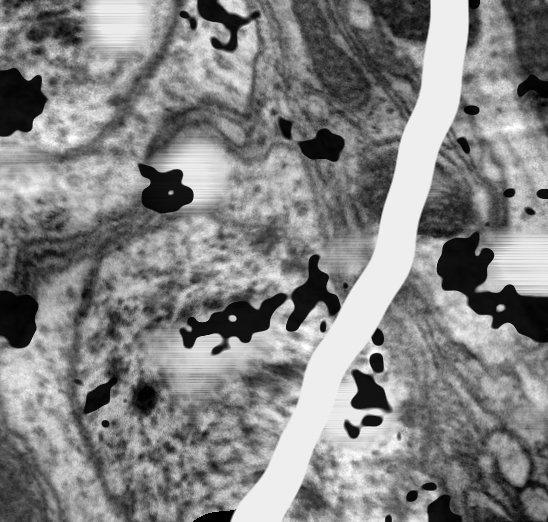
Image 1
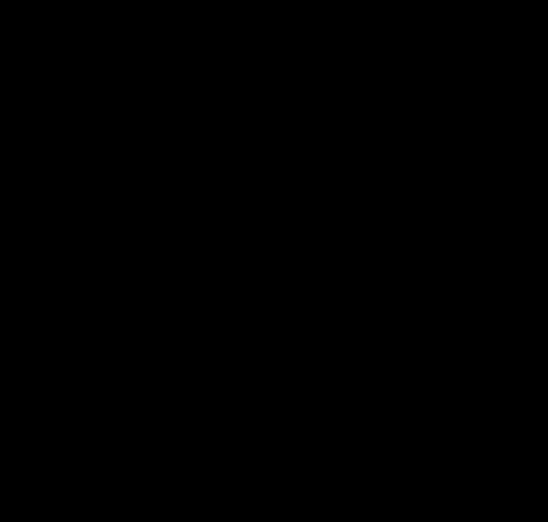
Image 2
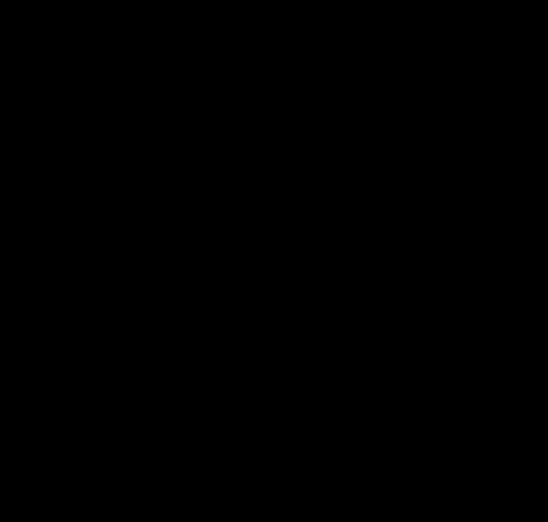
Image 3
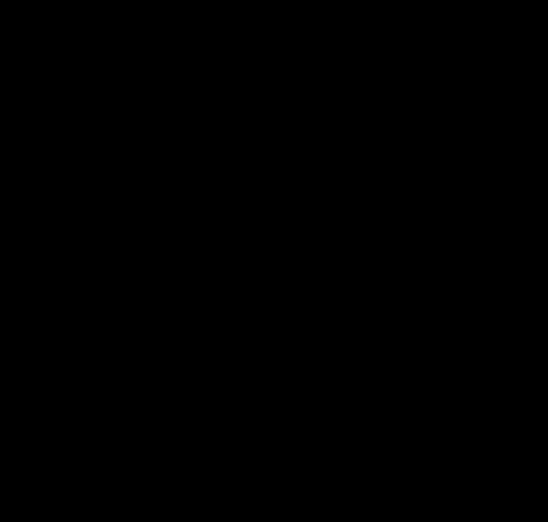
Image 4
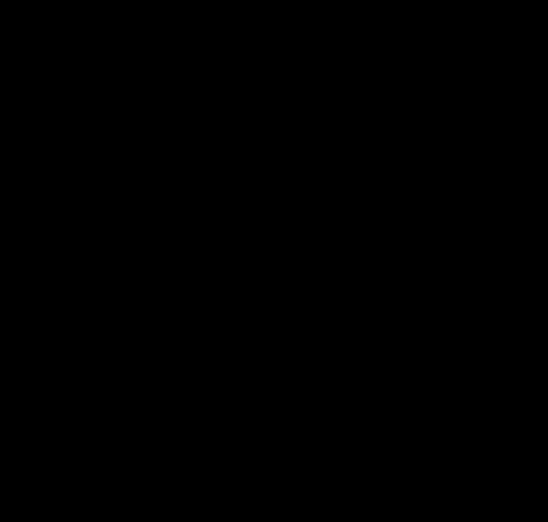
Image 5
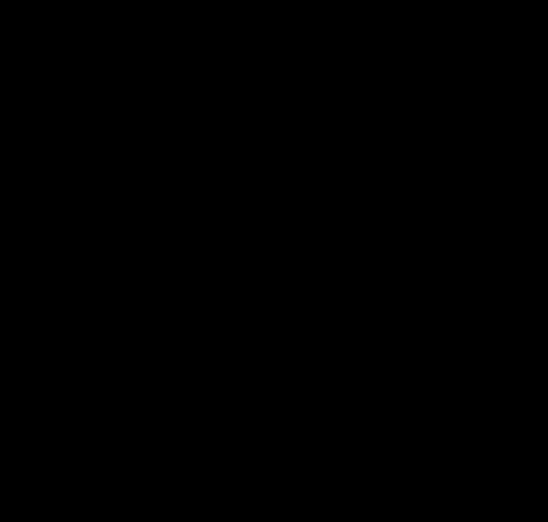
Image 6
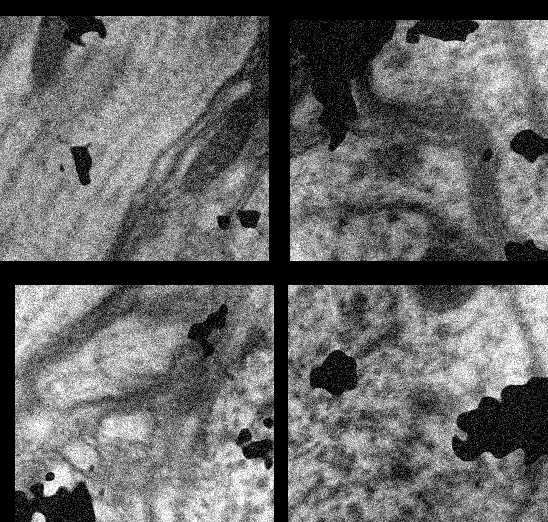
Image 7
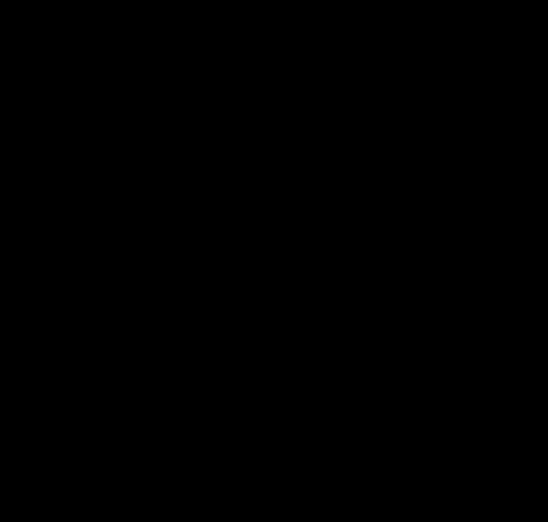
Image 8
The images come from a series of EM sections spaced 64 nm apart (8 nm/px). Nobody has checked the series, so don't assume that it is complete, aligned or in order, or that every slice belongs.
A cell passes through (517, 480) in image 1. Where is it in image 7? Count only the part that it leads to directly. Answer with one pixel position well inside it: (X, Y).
(130, 427)

